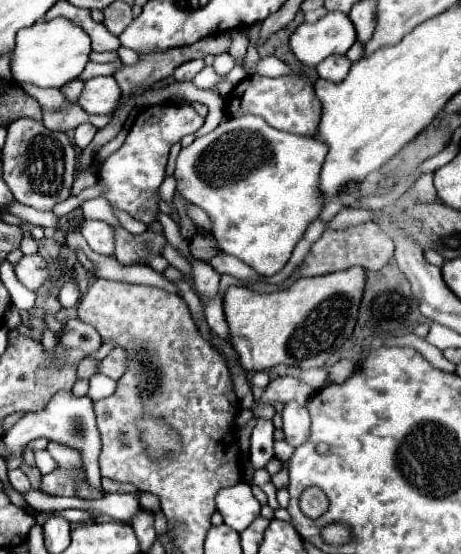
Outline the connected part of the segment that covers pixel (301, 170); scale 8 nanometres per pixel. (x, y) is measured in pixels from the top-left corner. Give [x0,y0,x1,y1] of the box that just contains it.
[176,115,328,277]

